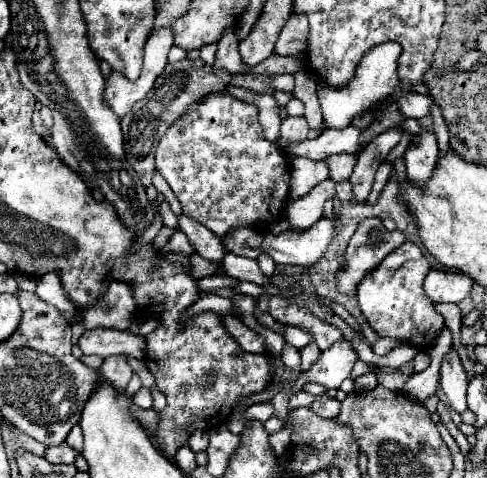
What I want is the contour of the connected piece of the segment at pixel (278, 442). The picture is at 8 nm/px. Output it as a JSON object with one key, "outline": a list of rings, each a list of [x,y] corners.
{"outline":[[[283,427],[281,431],[277,431],[277,433],[273,433],[269,437],[269,447],[275,453],[275,457],[281,457],[283,451],[285,451],[285,447],[289,445],[289,433],[291,433],[289,427]]]}

